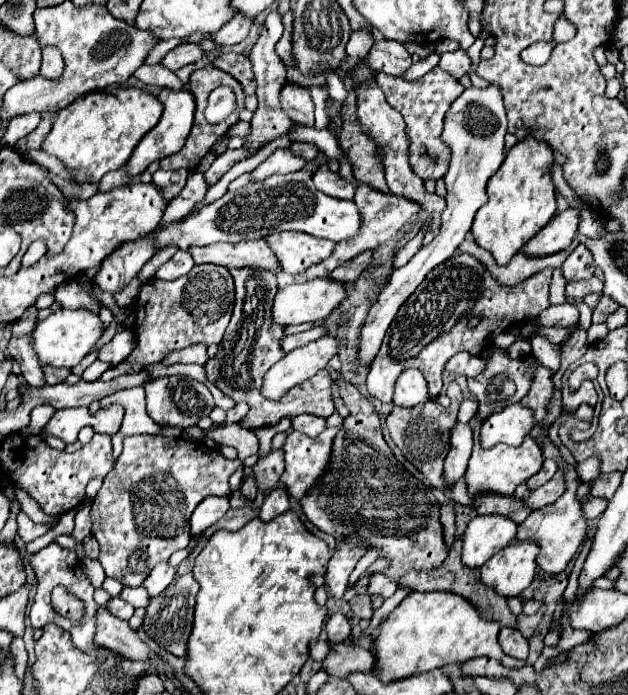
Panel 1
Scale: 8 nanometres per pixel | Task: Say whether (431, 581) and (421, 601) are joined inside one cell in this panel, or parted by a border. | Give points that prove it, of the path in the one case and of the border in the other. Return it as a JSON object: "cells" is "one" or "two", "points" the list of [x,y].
{"cells":"two","points":[[411,591],[444,591],[459,594],[474,604],[476,608],[479,608],[482,616],[500,623]]}

